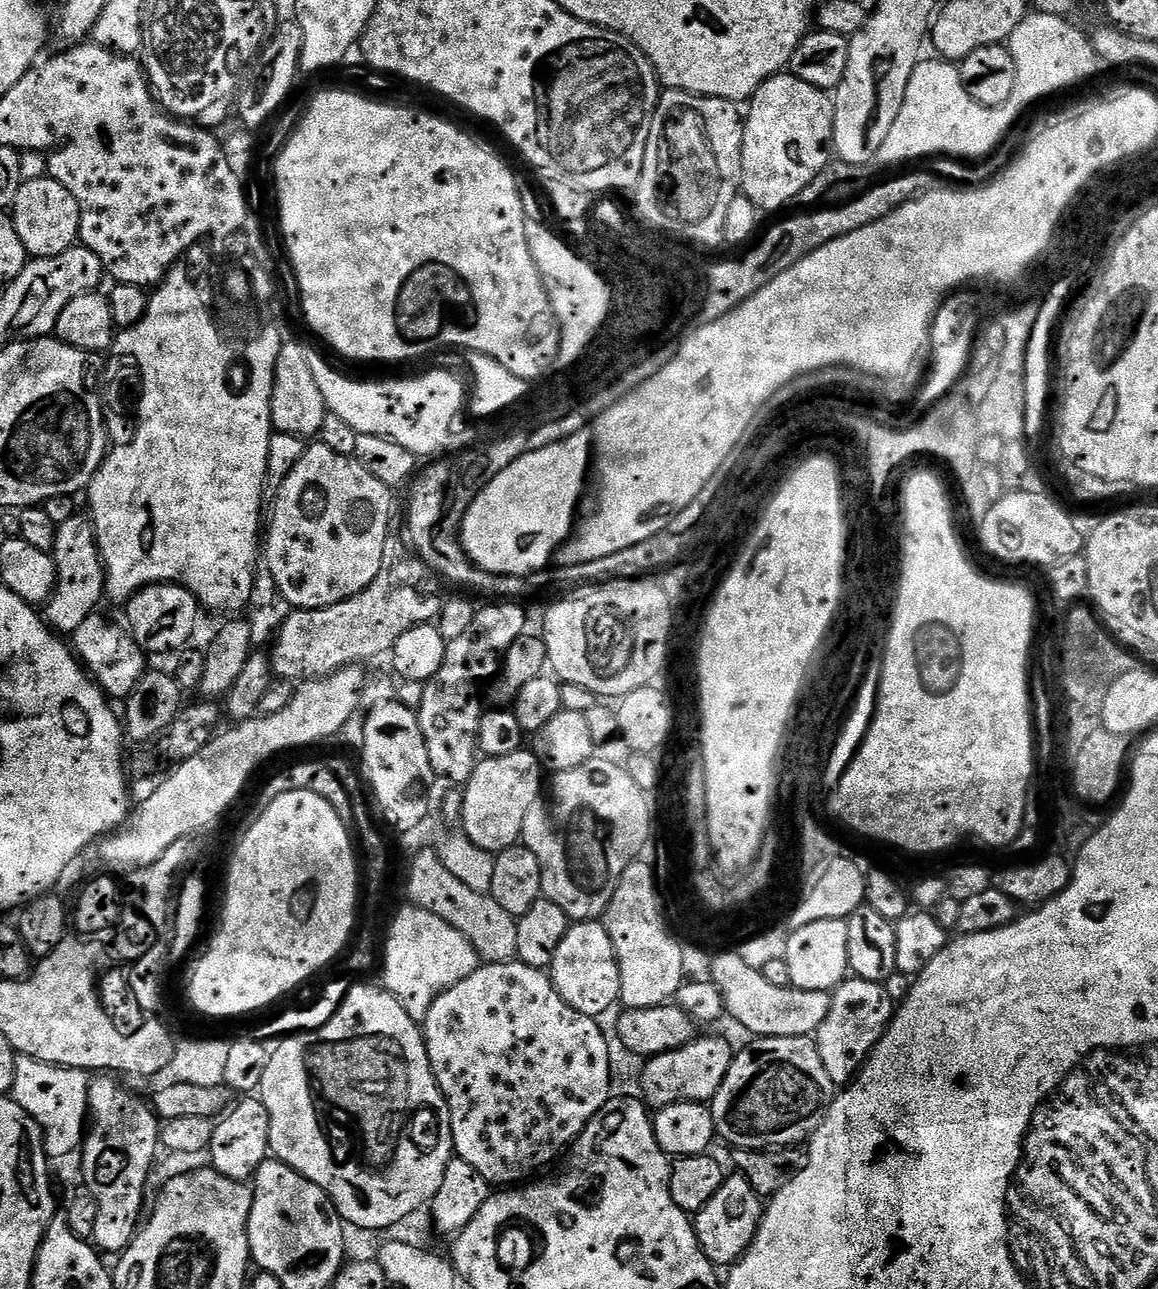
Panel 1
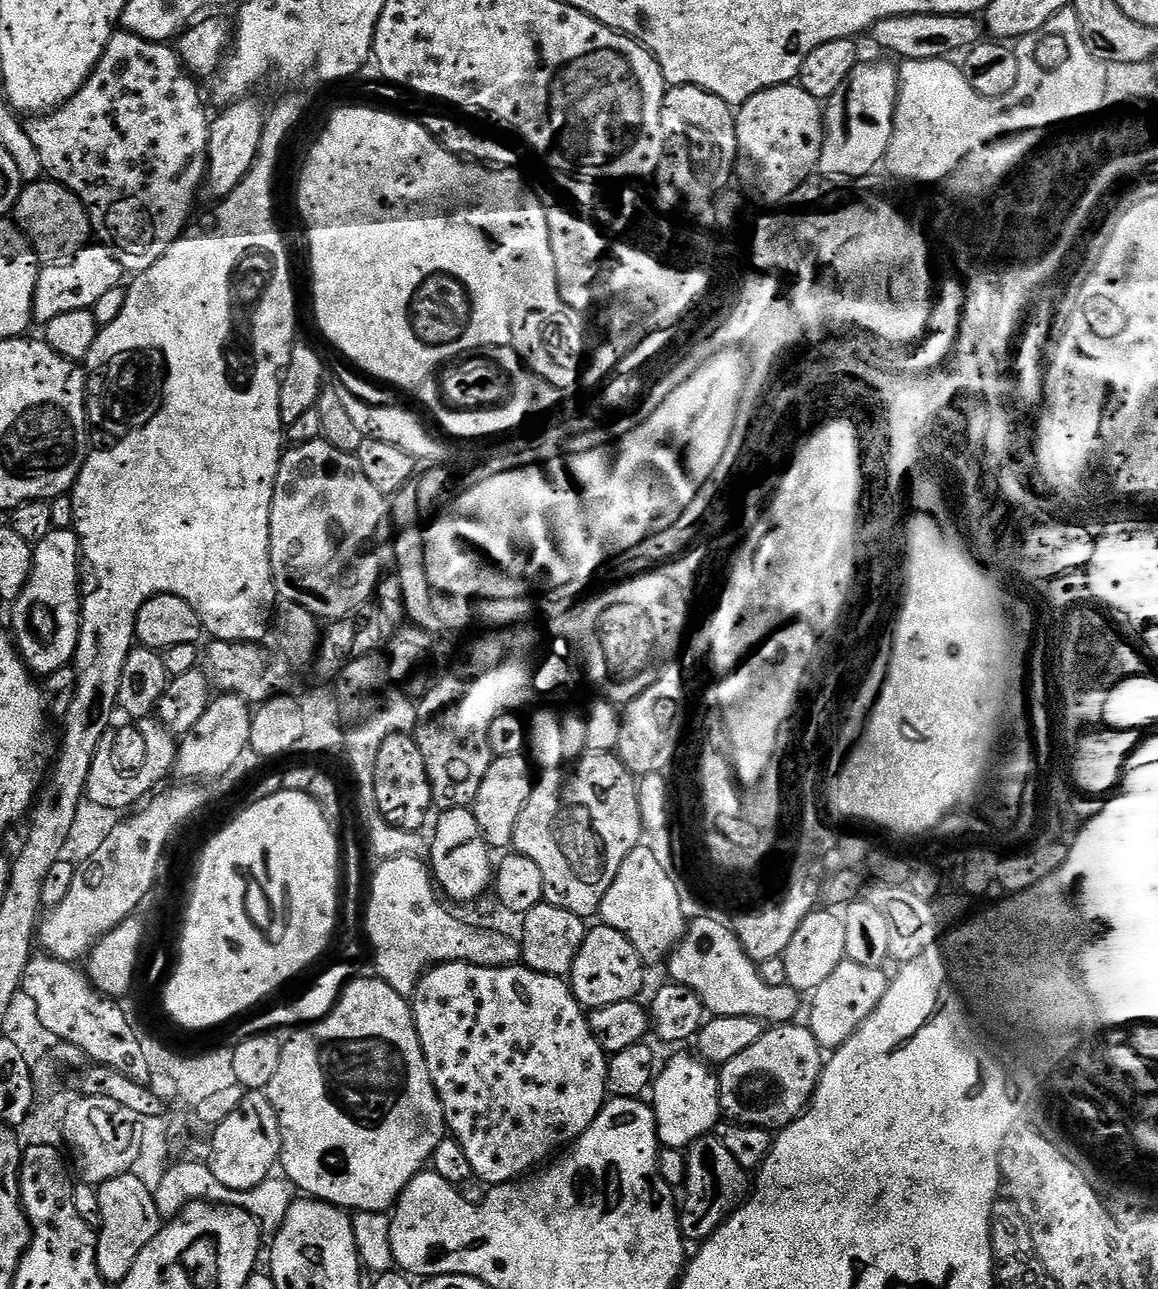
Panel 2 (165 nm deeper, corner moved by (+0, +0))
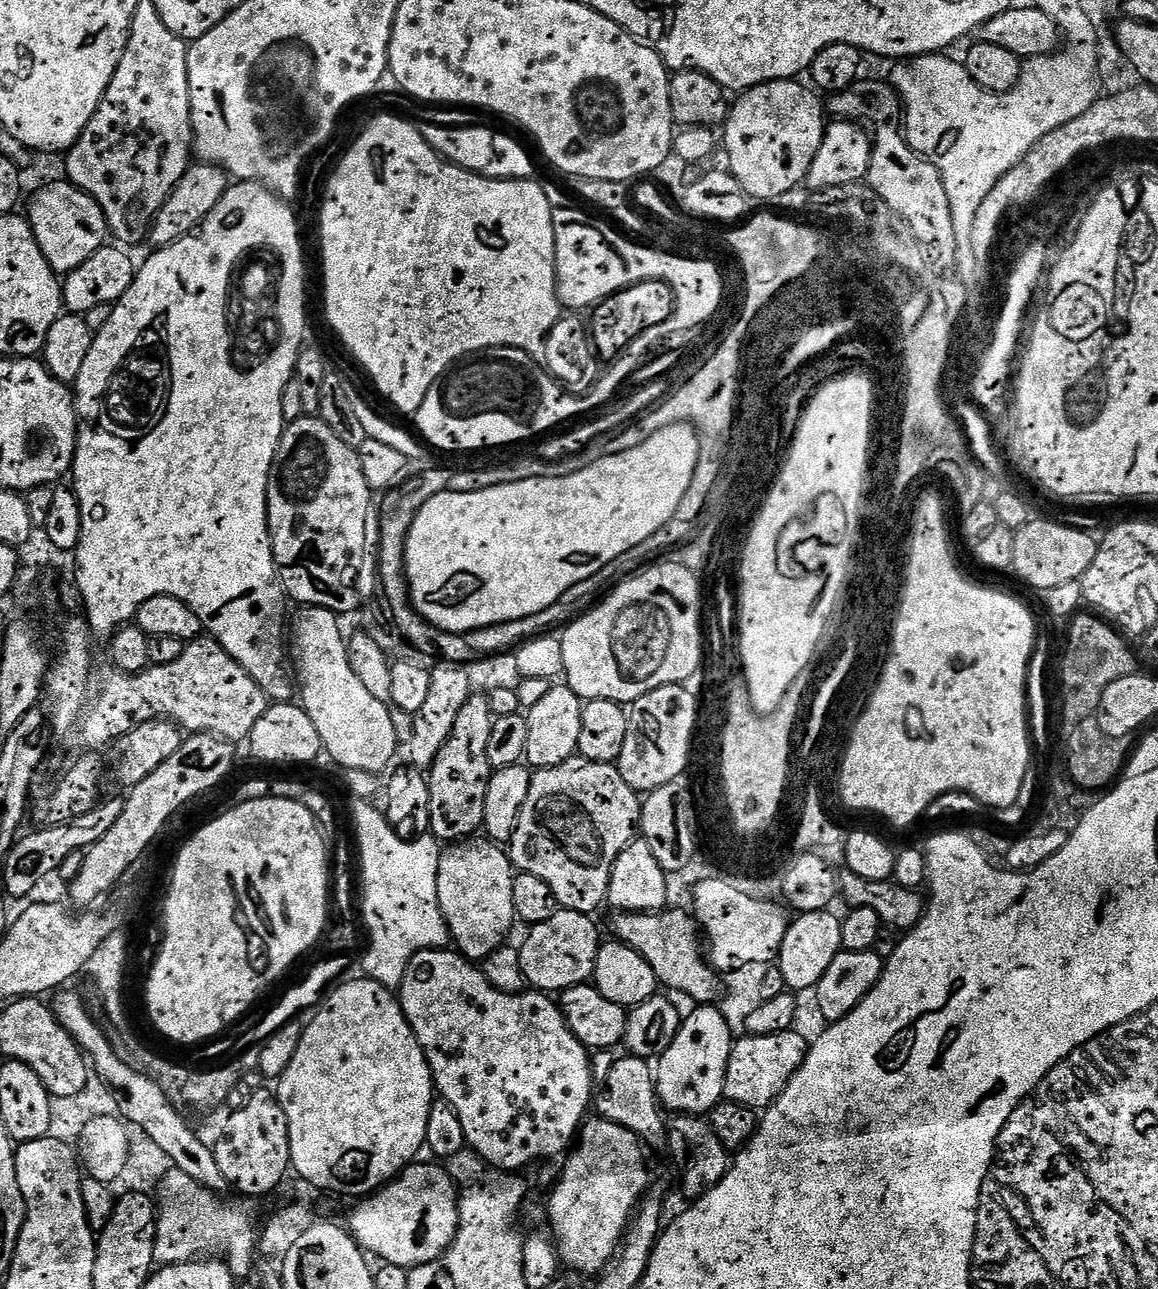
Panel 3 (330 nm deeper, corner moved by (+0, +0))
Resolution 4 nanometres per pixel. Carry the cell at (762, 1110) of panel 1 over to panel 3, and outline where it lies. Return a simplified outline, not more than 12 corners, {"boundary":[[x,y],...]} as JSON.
{"boundary":[[797,1030],[741,1035],[724,1099],[767,1109],[802,1066]]}

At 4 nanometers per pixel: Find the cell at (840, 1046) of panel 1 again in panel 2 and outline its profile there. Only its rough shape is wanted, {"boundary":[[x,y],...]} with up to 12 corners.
{"boundary":[[847,958],[811,993],[807,1027],[835,1050],[888,989]]}

